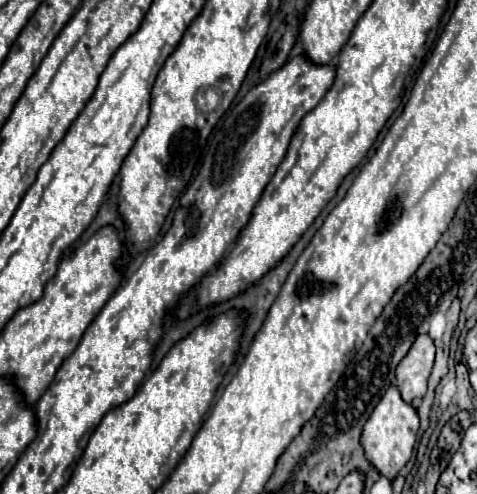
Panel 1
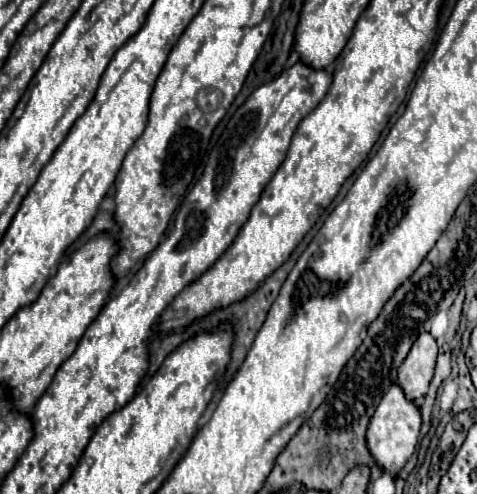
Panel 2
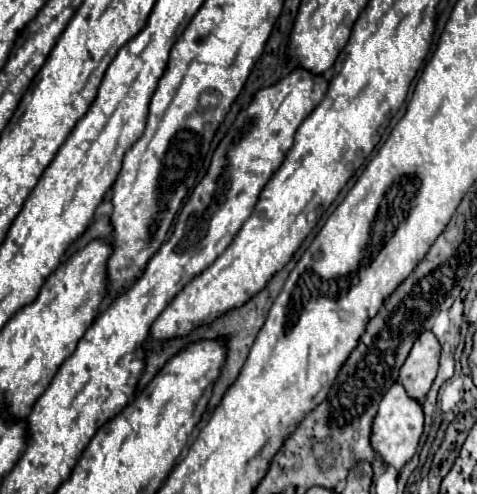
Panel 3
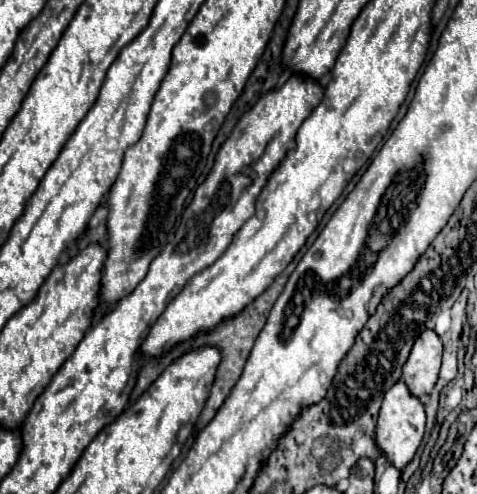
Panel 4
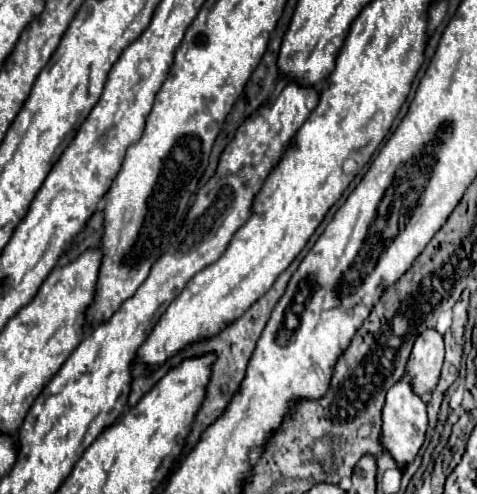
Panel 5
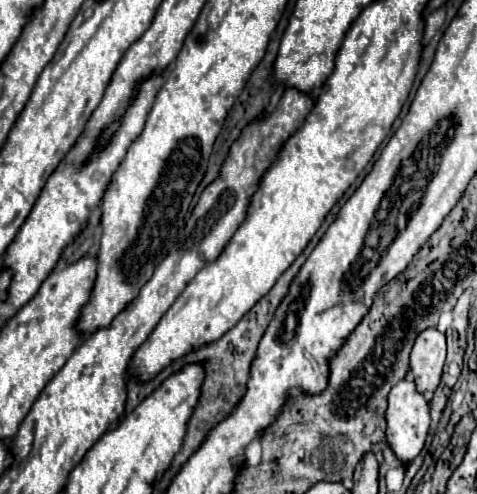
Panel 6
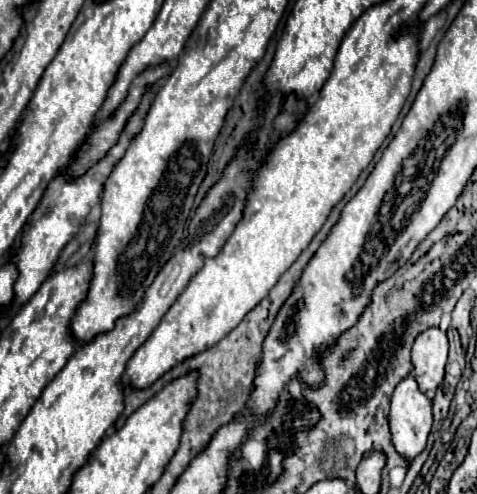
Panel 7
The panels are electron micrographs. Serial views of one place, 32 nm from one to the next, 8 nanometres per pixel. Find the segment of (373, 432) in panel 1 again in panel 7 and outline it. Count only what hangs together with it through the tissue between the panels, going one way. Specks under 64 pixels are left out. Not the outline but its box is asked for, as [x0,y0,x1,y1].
[390,374,434,460]

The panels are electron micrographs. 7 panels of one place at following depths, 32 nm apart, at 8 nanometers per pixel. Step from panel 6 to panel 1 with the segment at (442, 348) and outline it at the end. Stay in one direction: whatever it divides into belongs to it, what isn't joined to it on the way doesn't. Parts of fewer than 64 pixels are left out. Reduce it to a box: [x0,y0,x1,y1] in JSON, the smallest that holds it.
[396,334,436,402]

